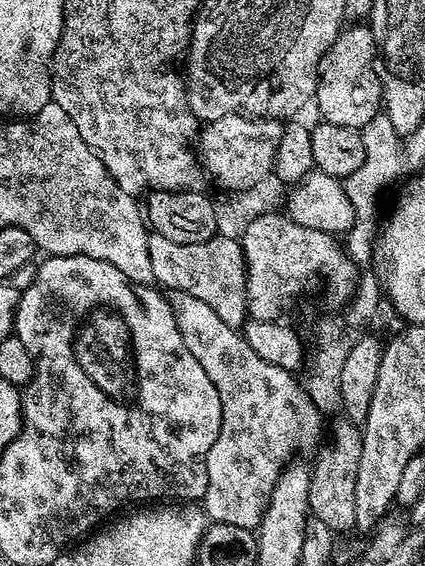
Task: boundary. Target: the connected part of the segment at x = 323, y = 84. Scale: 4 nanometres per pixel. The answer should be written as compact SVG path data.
M348 24L341 29L334 44L320 61L320 73L316 79L316 96L314 106L320 109L319 117L323 121L342 128L361 131L370 120L374 120L382 110L382 91L380 78L376 74L376 41L372 35L372 27L368 24Z

